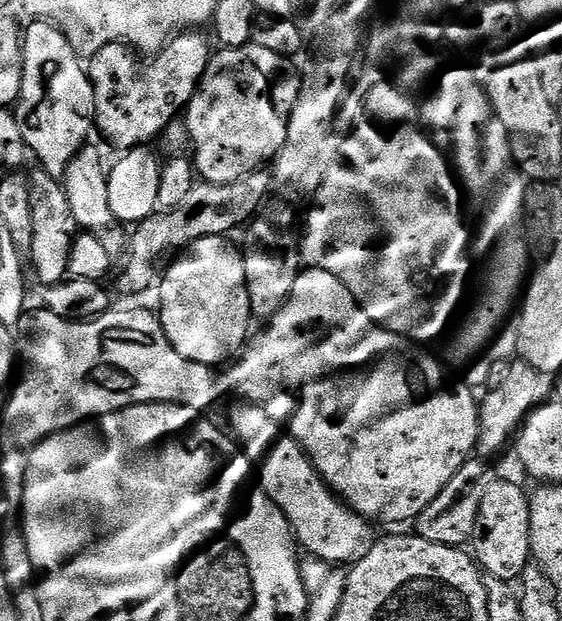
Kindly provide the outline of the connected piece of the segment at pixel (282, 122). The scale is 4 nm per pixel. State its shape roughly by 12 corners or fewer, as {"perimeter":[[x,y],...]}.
{"perimeter":[[209,59],[182,116],[192,167],[233,184],[275,161],[300,93]]}

